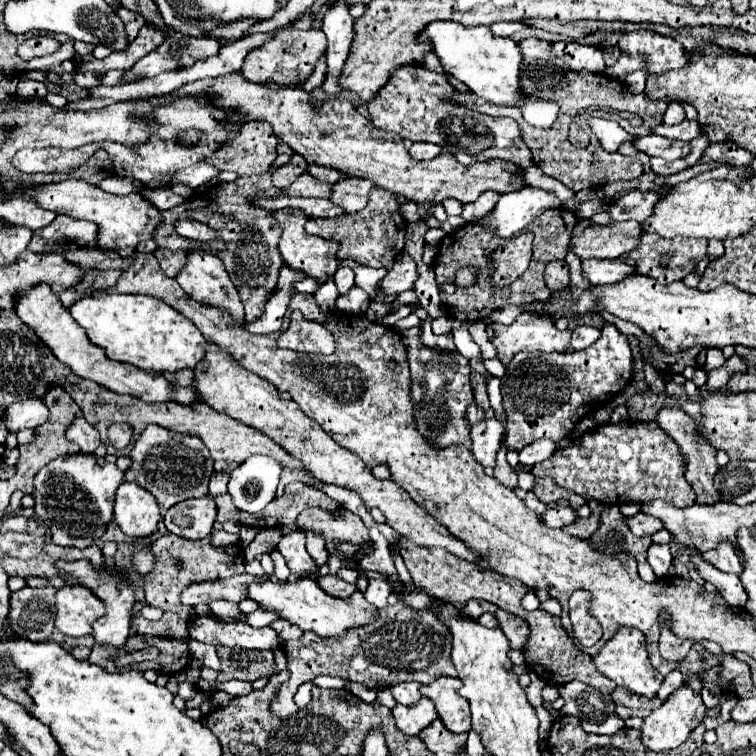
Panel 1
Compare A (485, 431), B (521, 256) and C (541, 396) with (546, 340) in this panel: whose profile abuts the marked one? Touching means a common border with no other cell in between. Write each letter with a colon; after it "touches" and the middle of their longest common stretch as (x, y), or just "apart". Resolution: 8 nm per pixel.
A: apart
B: apart
C: touches (536, 350)

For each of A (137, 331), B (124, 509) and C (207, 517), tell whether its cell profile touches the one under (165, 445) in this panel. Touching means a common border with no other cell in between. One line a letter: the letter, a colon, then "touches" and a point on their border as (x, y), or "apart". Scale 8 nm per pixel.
A: apart
B: touches (148, 492)
C: touches (185, 500)

